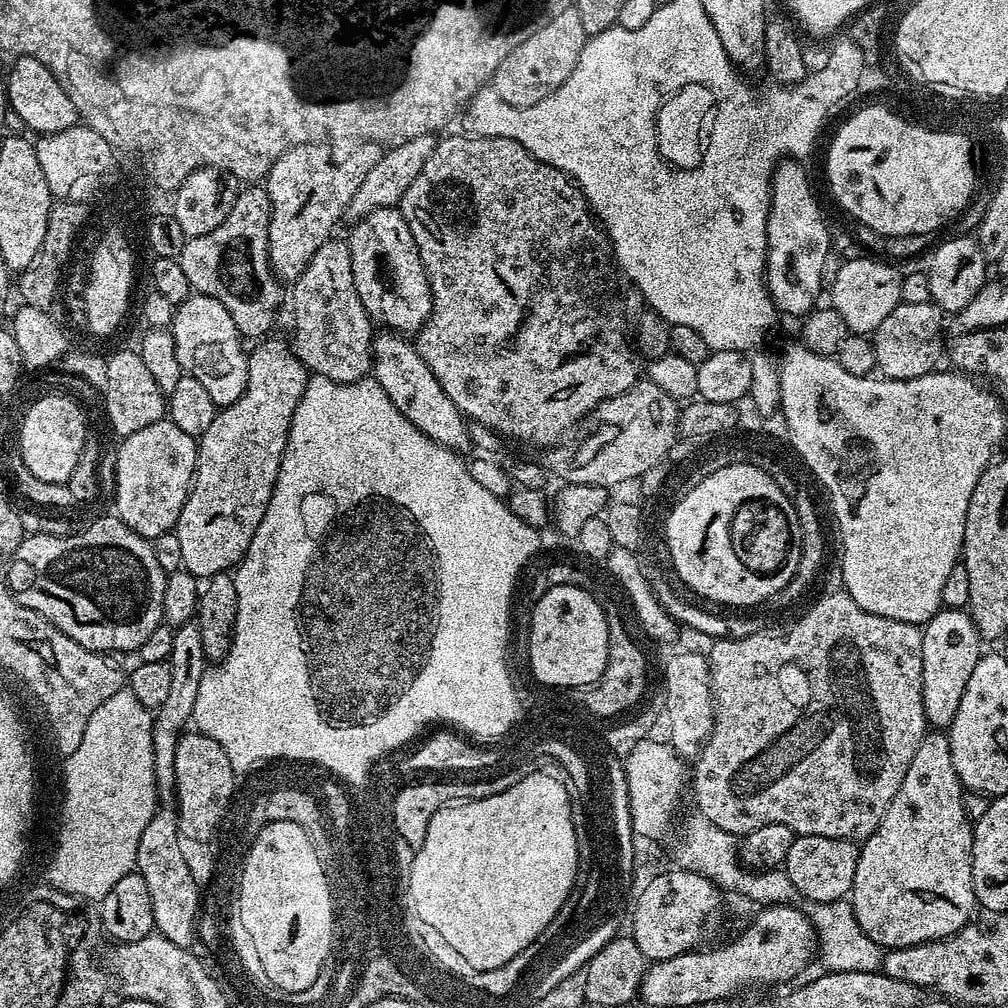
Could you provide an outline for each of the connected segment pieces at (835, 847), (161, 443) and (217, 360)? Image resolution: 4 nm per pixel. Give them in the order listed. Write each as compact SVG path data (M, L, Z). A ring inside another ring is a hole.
M797 836L790 846L782 865L788 873L793 889L808 902L835 904L843 901L852 891L854 870L858 870L859 847L851 840L825 836Z
M161 418L158 422L142 426L142 430L123 437L119 443L120 449L116 452L115 515L127 528L132 528L145 538L155 538L163 532L173 531L196 474L197 437L186 434L186 430L178 430L172 419Z
M189 295L175 309L170 325L174 338L176 357L181 373L190 378L198 378L206 394L214 398L217 406L227 406L238 402L248 385L248 357L244 352L242 337L234 318L220 302L209 296Z

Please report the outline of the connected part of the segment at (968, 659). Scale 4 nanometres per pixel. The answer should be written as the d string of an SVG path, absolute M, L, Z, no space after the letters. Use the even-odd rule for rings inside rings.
M958 608L941 610L923 625L924 637L918 643L920 661L922 662L922 702L924 703L924 719L933 729L947 730L954 722L954 714L958 714L958 702L962 702L962 694L966 694L966 682L970 682L970 674L974 674L974 666L979 662L982 649L982 637L976 631L976 623L967 611Z

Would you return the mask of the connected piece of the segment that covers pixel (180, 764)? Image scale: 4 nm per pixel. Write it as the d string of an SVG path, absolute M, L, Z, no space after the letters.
M199 730L185 731L176 747L176 790L178 814L185 829L209 834L214 825L225 819L225 812L232 789L231 769L228 760L214 738Z

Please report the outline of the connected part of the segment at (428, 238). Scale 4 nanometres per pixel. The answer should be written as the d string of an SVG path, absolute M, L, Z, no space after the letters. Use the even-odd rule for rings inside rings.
M459 134L460 136L448 136L445 140L441 139L437 143L436 149L430 154L430 158L426 158L426 166L422 166L422 170L418 174L418 178L414 178L414 182L410 182L410 190L406 190L406 194L400 199L398 205L400 212L404 216L406 226L410 226L410 234L416 243L418 254L424 263L424 269L428 275L430 282L430 290L432 291L432 313L428 315L428 320L420 327L419 332L414 336L414 347L418 355L424 360L426 366L430 368L434 374L434 378L438 380L442 386L442 390L446 392L454 406L458 406L458 410L464 413L469 421L475 422L477 425L484 425L491 429L501 437L513 436L516 440L525 440L526 443L532 444L548 444L544 446L552 446L557 443L556 439L567 430L568 427L579 425L588 413L602 403L603 400L614 398L618 394L622 394L626 390L630 390L638 383L636 376L637 357L634 355L633 345L624 337L624 312L620 309L620 300L616 297L616 288L612 285L612 268L614 272L614 253L612 251L612 242L608 239L607 232L600 227L597 217L588 206L588 201L581 194L580 189L556 168L552 168L549 164L543 164L541 160L535 160L531 154L521 146L518 142L514 142L510 138L498 138L497 136L474 136L471 134Z

